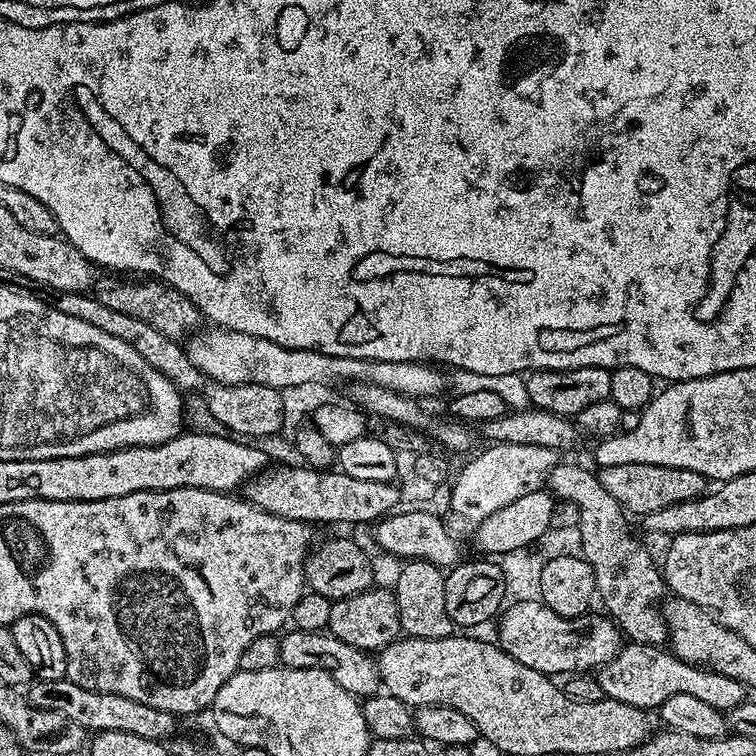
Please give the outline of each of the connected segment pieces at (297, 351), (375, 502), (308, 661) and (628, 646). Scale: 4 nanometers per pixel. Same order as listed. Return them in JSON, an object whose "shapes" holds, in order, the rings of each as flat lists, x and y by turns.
{"shapes":[[[209,327,209,332,197,331,187,341,186,353,198,370,204,372,209,380,216,380,222,384,258,383,261,386,274,387,279,390,288,386,304,385,306,382,322,382,331,386,354,384,373,384,385,387,403,396,421,398,420,396,434,396,446,388,446,376,439,367,428,362,415,360,414,362,382,362,381,360,363,360,362,358,342,358,334,354,322,354,314,350,301,348,287,348,278,346,278,342,270,342,266,338,251,336,245,332,229,332,226,328]],[[269,467,243,485,243,495,251,504,270,514,278,514,287,520,300,520,313,526,319,524,372,526,401,507,401,489,395,483,350,478,350,474,339,470,299,467]],[[297,628,285,631,280,636,280,664,294,670,322,670,326,674,330,674,330,678,334,678,334,682,338,682,338,686,342,686,342,690,346,690,351,696,357,698,375,696,382,688,380,671,376,668,375,659,367,652,359,652,354,646,346,646,346,642,334,638,327,631,311,632]],[[625,643,614,659,598,669,598,679,607,699,626,702,645,710,659,709,660,704,673,694,690,694,725,714,734,706,743,704,746,699,742,682,726,678,726,674,721,672,682,662,671,651,655,644]]]}

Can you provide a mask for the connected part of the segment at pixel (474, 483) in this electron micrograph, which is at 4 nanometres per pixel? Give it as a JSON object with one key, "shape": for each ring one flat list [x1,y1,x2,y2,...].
{"shape":[[493,443,488,446,481,456,474,457,458,474,456,480,453,479,451,490,451,513,470,520,472,524,480,523,486,518,500,510,503,506,508,506,516,502,518,498,525,497,526,494,539,491,548,472,559,463,559,453,552,448,532,446,526,443]]}

